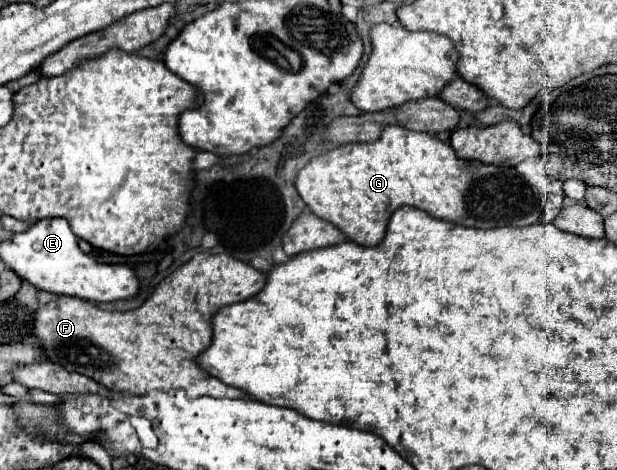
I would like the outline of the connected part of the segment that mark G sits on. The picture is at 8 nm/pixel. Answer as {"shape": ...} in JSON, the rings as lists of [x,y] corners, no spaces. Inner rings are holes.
{"shape":[[[389,125],[383,129],[381,139],[373,143],[349,143],[339,149],[327,151],[321,157],[311,159],[297,175],[295,187],[307,207],[321,219],[333,223],[341,229],[347,239],[357,245],[375,247],[385,237],[385,227],[395,209],[409,205],[427,211],[431,217],[459,223],[463,227],[523,227],[537,223],[541,219],[543,207],[539,195],[533,187],[517,173],[515,167],[495,167],[479,161],[459,159],[451,145],[445,145],[429,133],[409,131],[399,125]]]}

